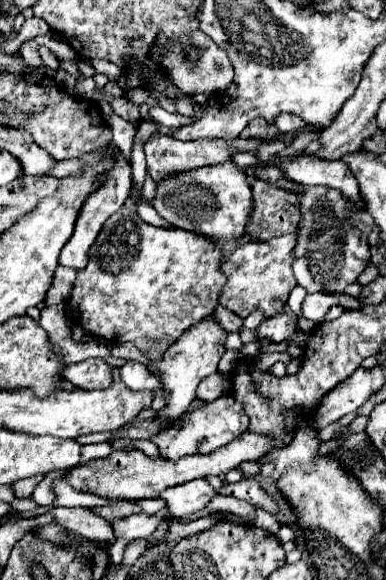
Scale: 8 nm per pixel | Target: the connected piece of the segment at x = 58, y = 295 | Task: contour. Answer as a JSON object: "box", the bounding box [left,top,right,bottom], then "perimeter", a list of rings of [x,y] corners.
{"box":[45,265,75,305],"perimeter":[[[59,265],[55,269],[55,275],[53,275],[53,285],[47,293],[47,299],[45,299],[45,305],[59,305],[59,303],[65,303],[71,295],[71,285],[75,281],[75,269],[69,269],[69,267],[63,267]]]}

